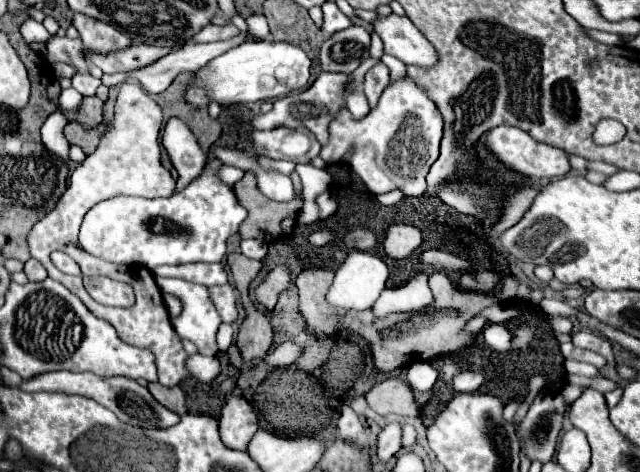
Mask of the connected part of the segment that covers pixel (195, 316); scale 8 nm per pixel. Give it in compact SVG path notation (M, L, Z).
M161 278L157 284L163 294L175 294L183 302L183 312L177 318L173 318L173 328L177 330L177 334L185 340L191 340L199 348L199 352L203 352L203 355L215 356L218 353L216 334L221 320L209 298L209 290L205 286L183 282L177 278Z

